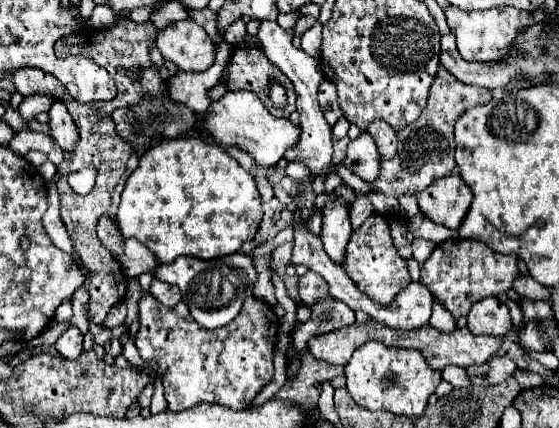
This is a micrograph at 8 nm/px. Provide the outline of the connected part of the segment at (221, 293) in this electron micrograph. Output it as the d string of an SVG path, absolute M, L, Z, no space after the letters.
M234 252L228 256L200 260L194 256L180 256L172 264L160 264L154 276L162 282L176 284L182 292L182 300L190 308L190 314L202 328L220 328L232 322L246 298L254 296L254 284L258 280L258 272L254 266L254 258L244 252Z

